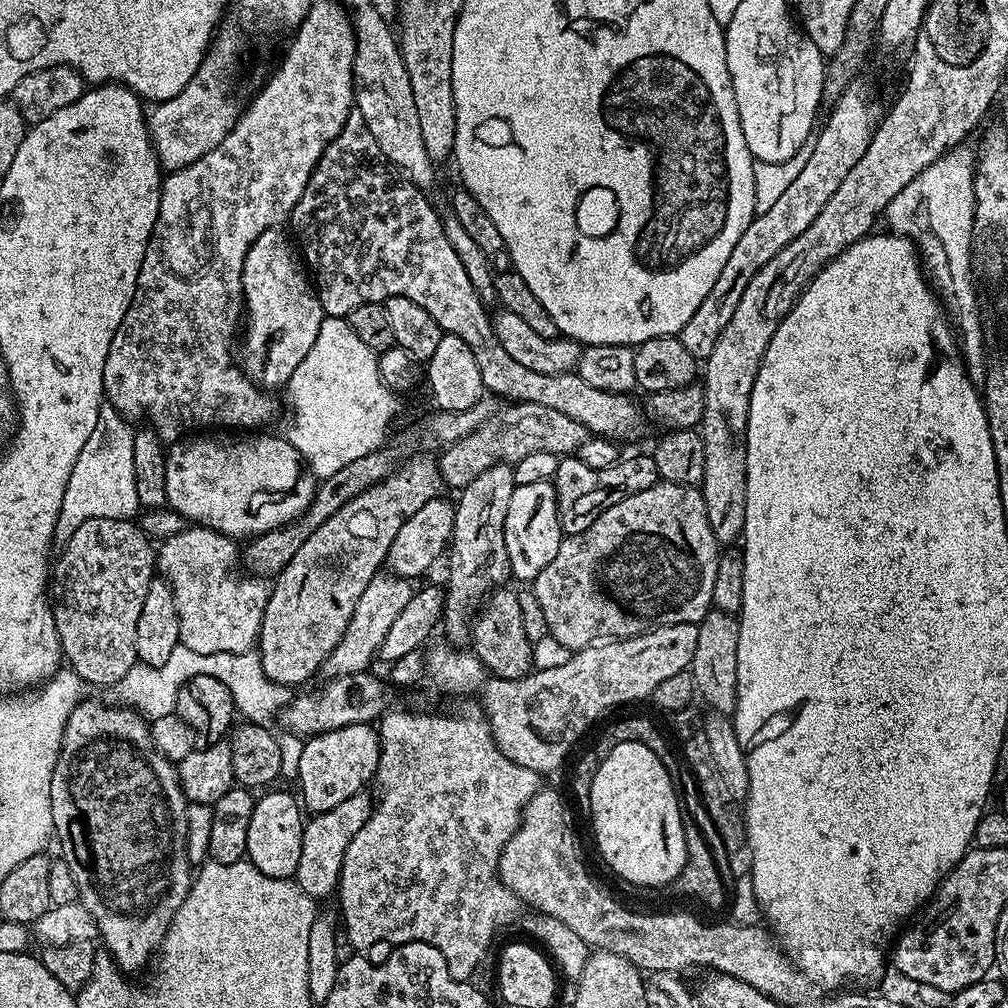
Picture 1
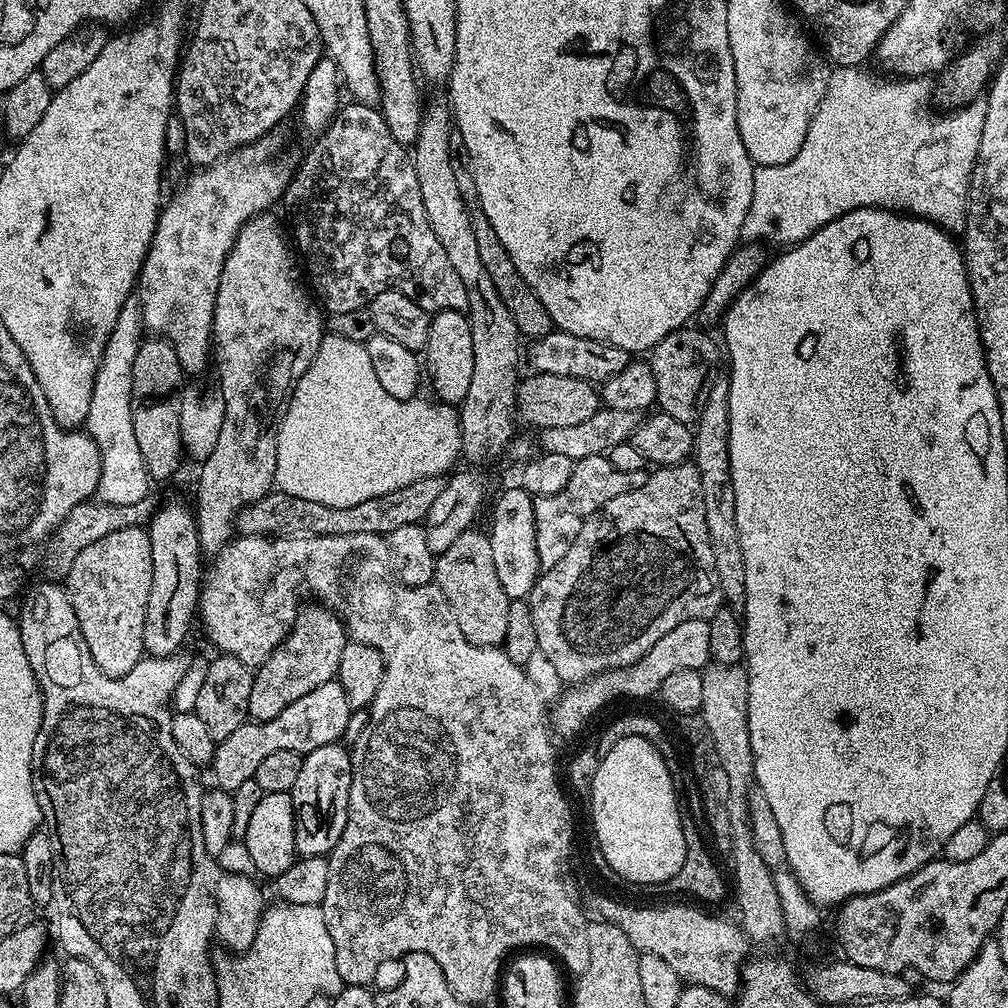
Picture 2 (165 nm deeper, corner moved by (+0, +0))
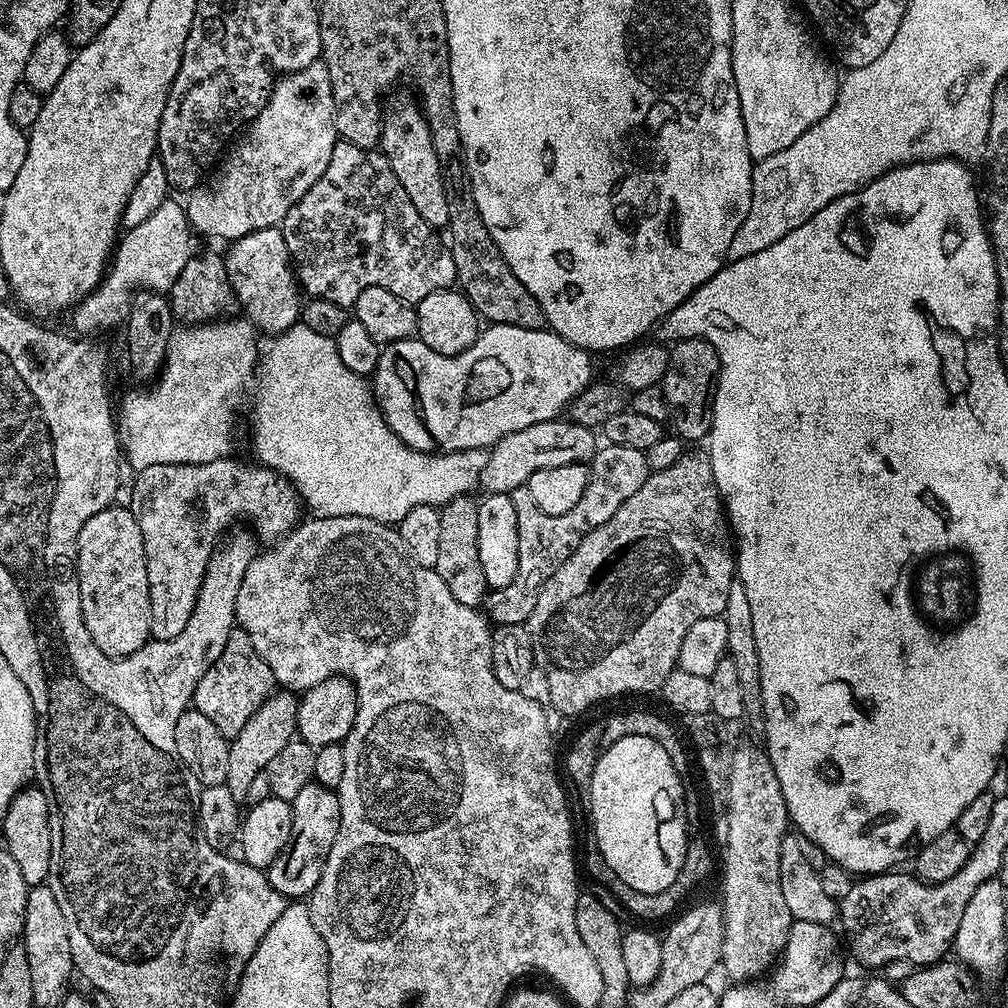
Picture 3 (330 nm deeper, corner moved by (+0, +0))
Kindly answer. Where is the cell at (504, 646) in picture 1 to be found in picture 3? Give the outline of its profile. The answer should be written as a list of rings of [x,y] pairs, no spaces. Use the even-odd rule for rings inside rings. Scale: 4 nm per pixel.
[[[468,494],[456,496],[440,508],[442,534],[438,534],[438,562],[435,570],[450,586],[450,594],[466,606],[476,608],[483,605],[489,586],[482,574],[482,564],[478,562],[478,503]]]

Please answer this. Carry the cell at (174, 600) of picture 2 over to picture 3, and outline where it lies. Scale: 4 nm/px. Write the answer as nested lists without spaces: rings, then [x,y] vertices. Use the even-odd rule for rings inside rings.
[[[225,458],[205,464],[155,464],[135,473],[136,481],[132,484],[130,507],[138,522],[138,530],[142,530],[146,574],[150,586],[153,640],[173,640],[178,638],[178,634],[182,634],[182,630],[186,630],[186,622],[190,622],[190,614],[200,593],[202,578],[206,574],[206,566],[221,539],[220,532],[226,531],[235,520],[252,512],[252,528],[257,532],[255,535],[259,543],[264,546],[275,545],[301,523],[300,494],[286,477],[259,463],[252,462],[252,465],[248,465],[232,459]]]

